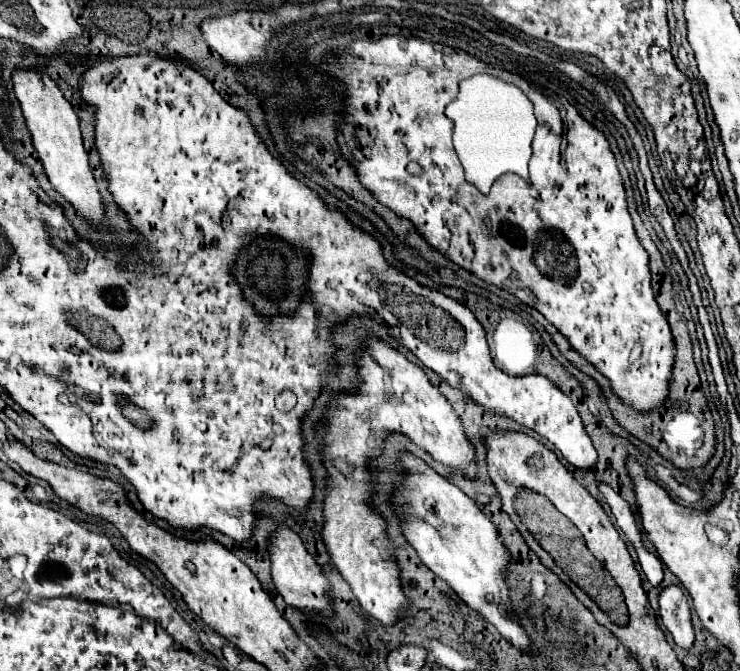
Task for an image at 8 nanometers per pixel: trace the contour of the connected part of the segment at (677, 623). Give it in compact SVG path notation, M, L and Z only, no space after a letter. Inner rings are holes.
M665 590L659 594L659 614L677 646L689 650L693 644L693 626L689 602L683 590Z

